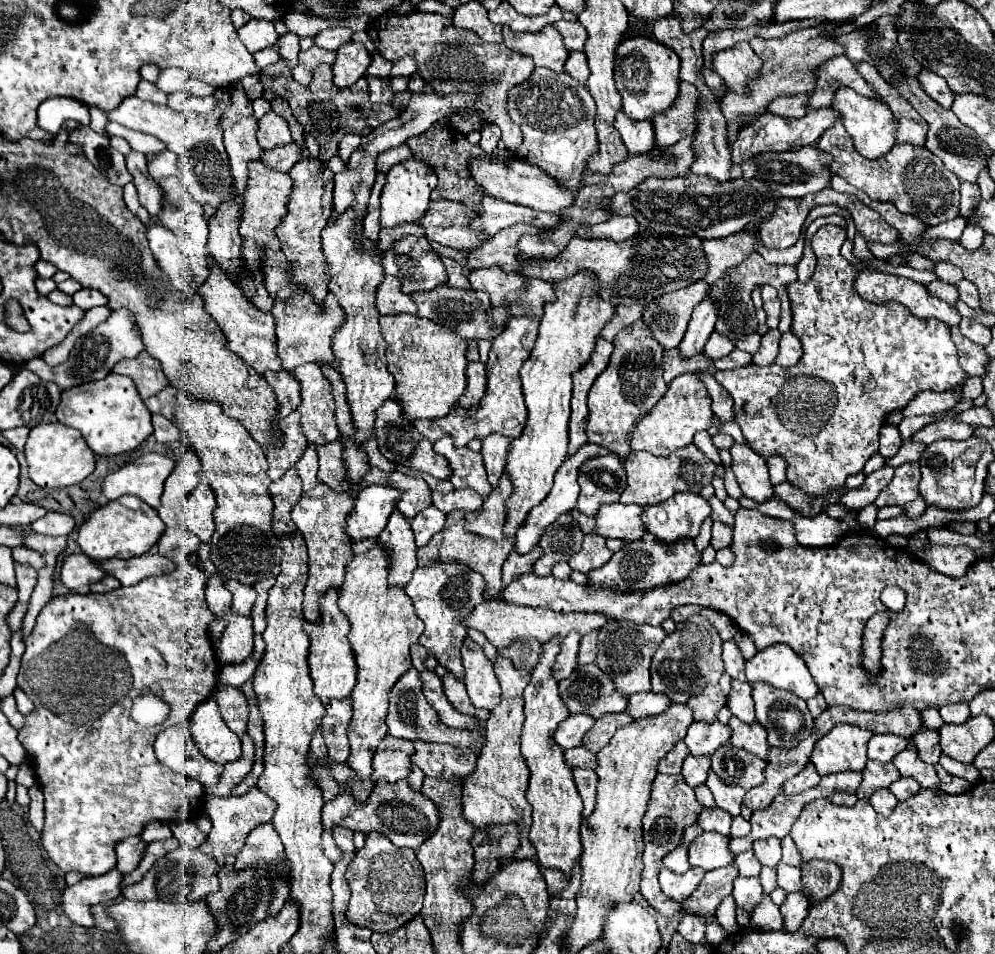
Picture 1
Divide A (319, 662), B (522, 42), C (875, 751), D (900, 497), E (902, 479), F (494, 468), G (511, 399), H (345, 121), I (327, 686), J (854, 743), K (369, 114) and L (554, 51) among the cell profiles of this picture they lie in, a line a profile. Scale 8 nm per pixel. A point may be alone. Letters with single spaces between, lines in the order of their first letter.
A I
B L
C
D E
F
G
H K
J

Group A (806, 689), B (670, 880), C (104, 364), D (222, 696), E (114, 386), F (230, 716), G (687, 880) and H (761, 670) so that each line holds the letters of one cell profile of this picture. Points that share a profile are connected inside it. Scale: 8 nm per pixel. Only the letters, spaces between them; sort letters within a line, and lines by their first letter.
A H
B G
C
D F
E

